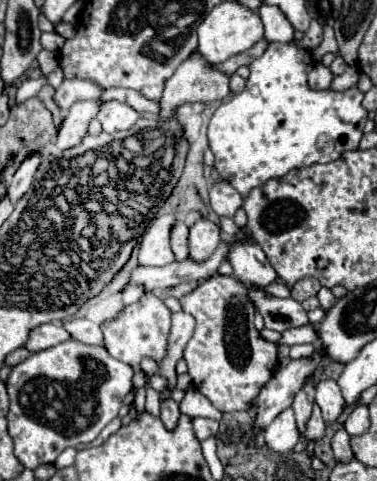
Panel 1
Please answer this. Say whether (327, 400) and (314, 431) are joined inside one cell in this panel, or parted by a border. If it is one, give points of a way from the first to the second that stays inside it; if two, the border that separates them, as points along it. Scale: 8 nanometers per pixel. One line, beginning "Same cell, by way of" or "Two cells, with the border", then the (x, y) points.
Two cells, with the border (315, 405), (319, 406), (319, 411), (321, 411), (322, 413), (322, 418), (325, 420), (325, 423), (327, 423)

